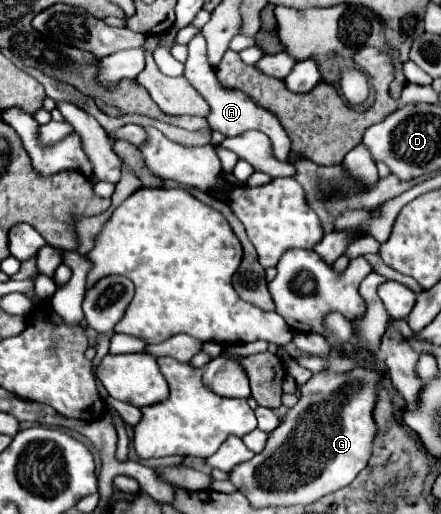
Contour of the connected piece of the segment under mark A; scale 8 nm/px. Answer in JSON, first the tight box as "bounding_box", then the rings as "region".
{"bounding_box":[187,35,291,161],"region":[[[197,35],[191,39],[189,43],[189,57],[187,57],[187,79],[189,83],[199,91],[199,95],[209,103],[211,107],[211,115],[207,117],[209,121],[209,127],[213,131],[219,131],[223,133],[225,137],[235,137],[235,135],[241,135],[249,129],[255,129],[255,131],[261,131],[265,133],[269,139],[271,139],[271,145],[273,145],[273,153],[279,161],[287,161],[287,155],[291,151],[291,139],[287,137],[285,129],[281,129],[281,123],[279,119],[271,113],[271,111],[265,111],[261,105],[253,103],[249,99],[249,95],[245,95],[243,91],[239,89],[231,89],[231,87],[225,87],[217,75],[215,75],[215,69],[209,65],[207,61],[207,43],[205,43],[205,37],[203,35]]]}

